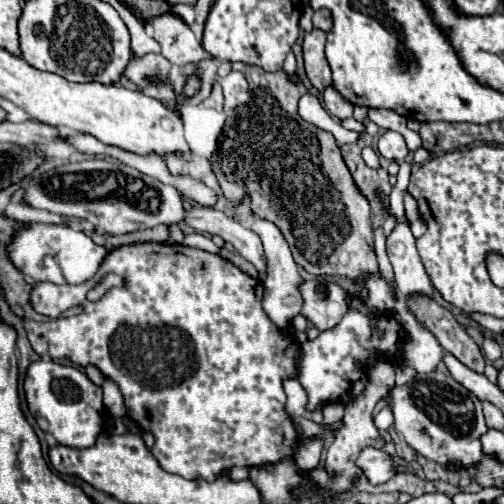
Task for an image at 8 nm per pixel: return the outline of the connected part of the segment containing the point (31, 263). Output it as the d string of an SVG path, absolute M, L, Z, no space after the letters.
M25 224L19 232L15 232L15 240L11 242L11 260L13 264L31 280L53 282L53 284L83 284L95 276L107 250L95 244L81 230L63 226L63 224Z

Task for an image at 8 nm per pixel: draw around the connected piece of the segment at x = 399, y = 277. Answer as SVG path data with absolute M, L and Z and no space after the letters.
M407 222L395 224L395 228L387 236L387 256L395 272L397 288L403 296L407 296L407 292L427 292L431 296L433 286L419 260L415 236L411 234Z

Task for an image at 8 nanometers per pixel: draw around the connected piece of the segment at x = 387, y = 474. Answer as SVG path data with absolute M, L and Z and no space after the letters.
M365 448L359 454L359 468L363 468L371 484L383 484L395 474L391 466L391 458L385 452L375 450L375 448Z

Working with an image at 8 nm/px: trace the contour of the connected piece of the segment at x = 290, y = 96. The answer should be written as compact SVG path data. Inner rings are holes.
M247 66L245 76L251 100L227 116L217 150L211 156L211 168L223 188L223 196L231 204L239 204L241 192L249 192L253 214L279 226L283 236L287 236L289 248L295 252L295 262L313 276L341 274L363 278L365 272L377 272L369 202L357 188L333 134L305 122L297 114L297 102L305 94L305 86L289 82L283 72L265 72L259 66Z

